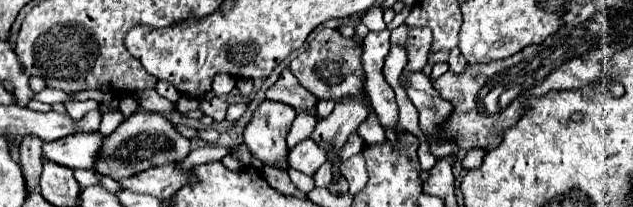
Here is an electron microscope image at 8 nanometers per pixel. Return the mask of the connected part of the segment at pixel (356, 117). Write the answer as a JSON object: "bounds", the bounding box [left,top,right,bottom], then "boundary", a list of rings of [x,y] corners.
{"bounds":[310,97,370,163],"boundary":[[[346,97],[346,101],[338,101],[330,117],[320,119],[310,139],[314,141],[330,141],[334,143],[334,151],[330,151],[332,163],[338,161],[338,149],[346,143],[348,135],[358,129],[358,125],[368,117],[370,105],[362,97]]]}

